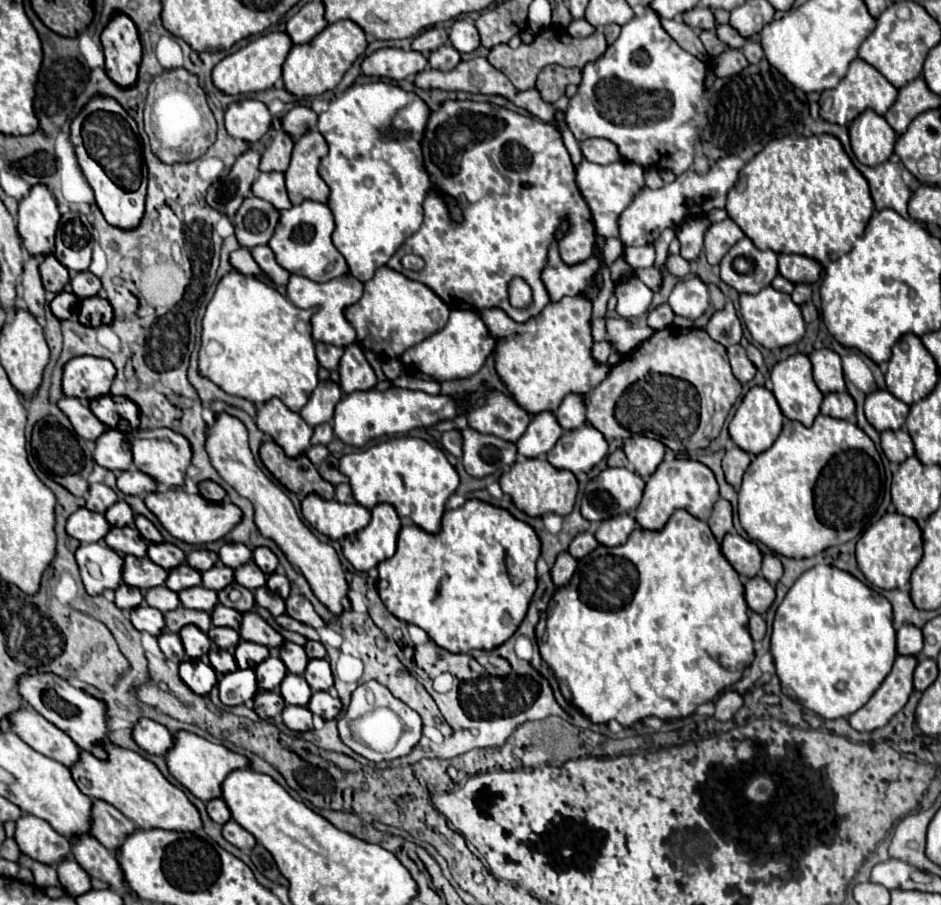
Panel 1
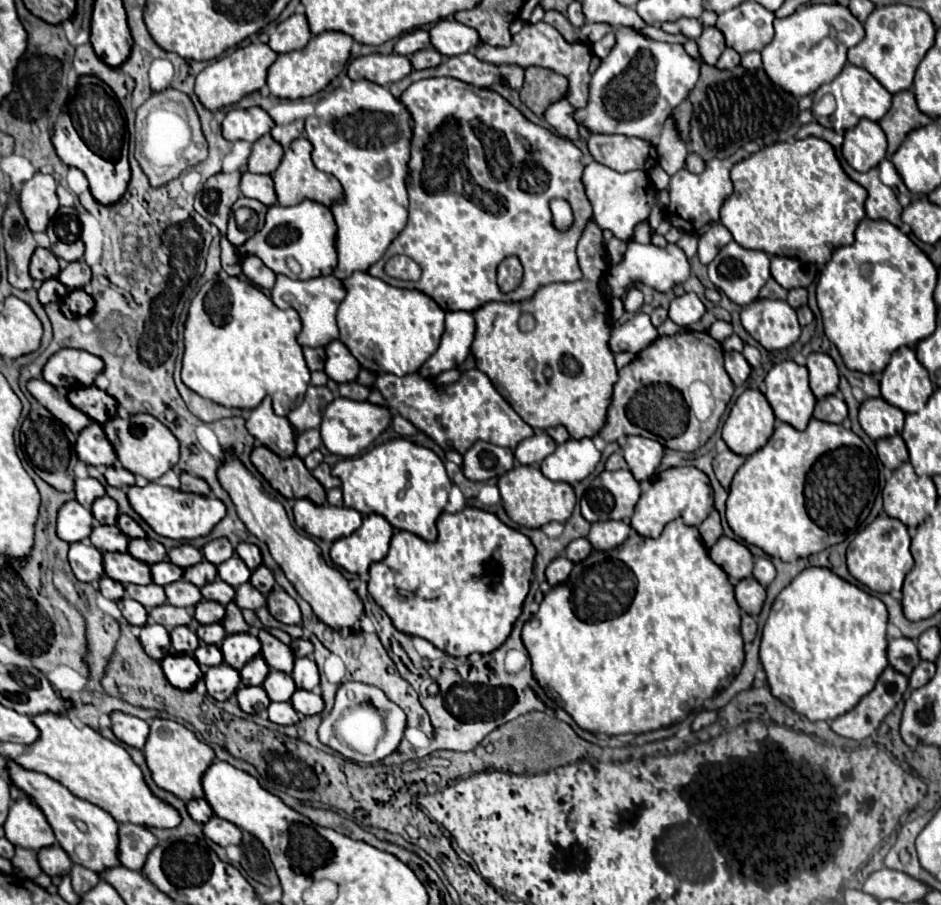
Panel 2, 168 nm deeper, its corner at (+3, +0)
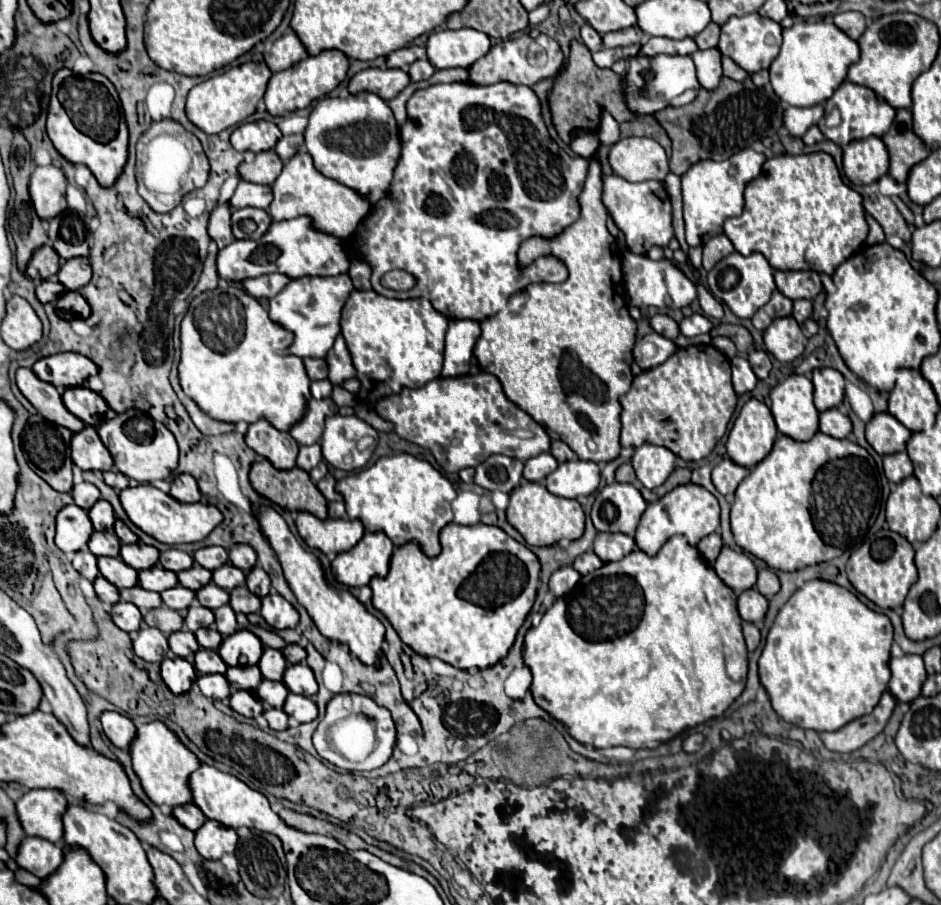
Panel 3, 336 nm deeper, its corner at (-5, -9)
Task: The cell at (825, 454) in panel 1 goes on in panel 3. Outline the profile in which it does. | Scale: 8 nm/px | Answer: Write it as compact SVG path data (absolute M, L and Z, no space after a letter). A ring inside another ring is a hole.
M820 431L810 441L794 441L778 435L772 451L750 469L750 475L736 489L730 525L738 547L766 561L772 569L798 571L840 557L844 551L858 549L880 513L880 501L882 489L876 463L858 443L834 439Z

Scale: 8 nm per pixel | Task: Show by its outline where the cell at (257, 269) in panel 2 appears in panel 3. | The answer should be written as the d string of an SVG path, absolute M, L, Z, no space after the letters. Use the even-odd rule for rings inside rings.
M270 273L270 275L260 275L254 279L246 279L244 281L244 289L256 297L256 299L272 299L274 295L278 295L282 291L284 285L288 285L292 279L284 273Z

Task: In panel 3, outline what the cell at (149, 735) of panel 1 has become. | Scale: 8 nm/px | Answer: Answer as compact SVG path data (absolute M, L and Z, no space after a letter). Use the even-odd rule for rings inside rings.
M104 711L100 715L100 721L102 721L104 735L116 747L120 747L120 749L128 749L130 747L132 735L136 733L136 727L134 727L134 723L126 715L120 715L116 711Z

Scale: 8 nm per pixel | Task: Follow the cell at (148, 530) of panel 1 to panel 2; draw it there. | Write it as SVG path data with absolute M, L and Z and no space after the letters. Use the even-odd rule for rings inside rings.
M120 514L120 516L118 516L118 526L120 526L120 530L122 530L126 536L130 536L130 538L146 538L146 532L138 526L138 522L136 522L134 518L126 516L126 514Z

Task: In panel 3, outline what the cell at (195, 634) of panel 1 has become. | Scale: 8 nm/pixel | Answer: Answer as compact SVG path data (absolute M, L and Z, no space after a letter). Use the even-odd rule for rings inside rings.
M176 631L168 637L168 645L174 651L174 655L182 657L182 659L192 659L194 653L200 649L196 643L194 633L190 631Z

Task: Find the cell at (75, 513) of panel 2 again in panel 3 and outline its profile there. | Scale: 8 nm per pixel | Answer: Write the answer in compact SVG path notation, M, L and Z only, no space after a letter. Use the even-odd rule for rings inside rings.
M68 505L58 511L54 541L66 555L72 555L76 551L86 551L92 533L94 527L88 519L88 513L78 505Z

